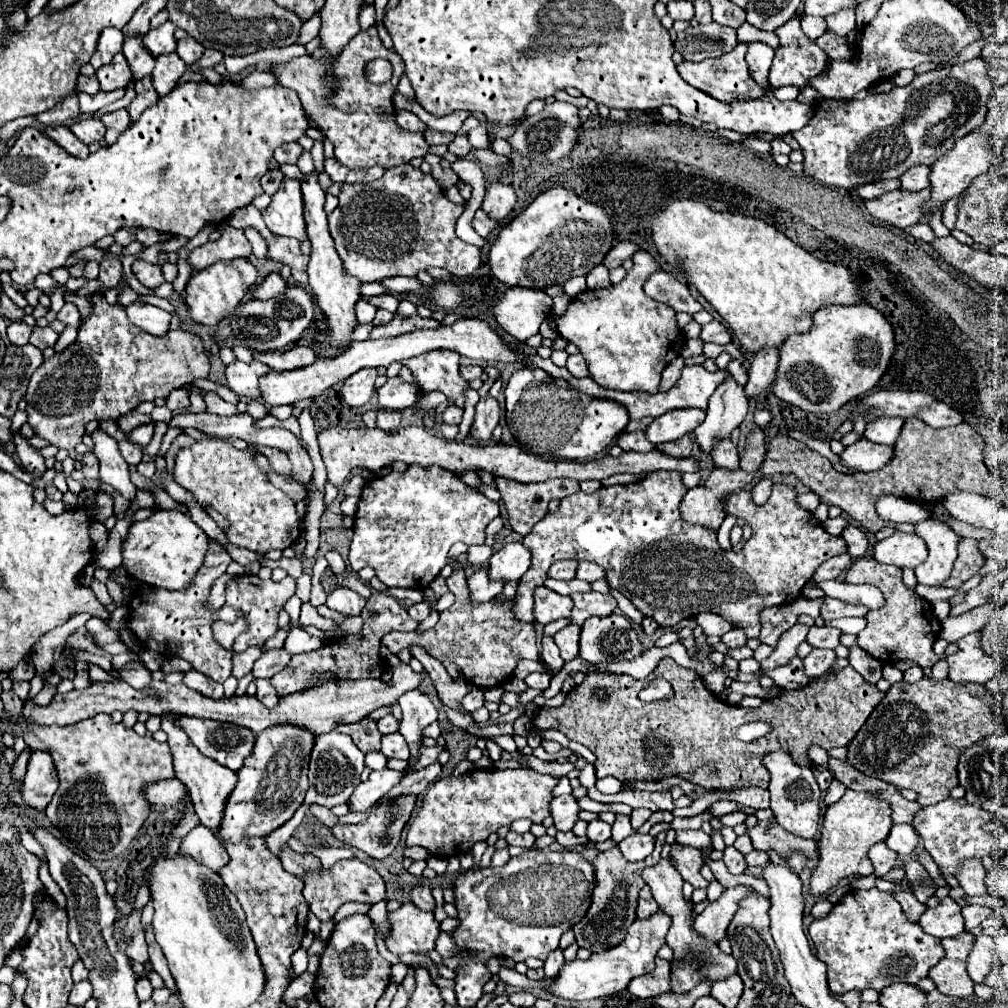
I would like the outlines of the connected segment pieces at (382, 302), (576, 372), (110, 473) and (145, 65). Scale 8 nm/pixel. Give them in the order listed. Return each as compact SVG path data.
M377 295L377 297L367 297L367 301L371 301L375 307L381 307L381 309L387 309L391 313L397 313L397 305L399 305L399 299L393 297L393 295Z
M579 353L569 355L565 367L567 367L567 371L569 371L573 377L587 377L587 375L589 375L589 373L587 373L587 365L585 365L585 361L583 361L583 357L581 357Z
M101 429L91 433L91 437L95 443L93 453L101 463L101 481L117 489L129 503L133 503L137 495L137 487L129 479L129 465L121 457L117 449L117 441L111 435L103 433Z
M143 35L125 37L123 55L127 57L127 61L131 65L135 81L149 75L153 71L153 67L155 67L155 57L151 53L147 53L147 49L143 45Z

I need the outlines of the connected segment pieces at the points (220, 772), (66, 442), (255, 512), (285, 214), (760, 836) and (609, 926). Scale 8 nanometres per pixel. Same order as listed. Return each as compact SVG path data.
M169 711L169 713L163 713L161 715L161 729L167 733L167 743L171 747L171 755L173 755L173 765L175 765L175 773L177 773L177 779L189 789L191 793L191 801L193 801L193 807L195 807L195 813L199 815L201 819L201 825L207 825L211 831L219 829L219 817L223 815L223 801L227 801L231 789L235 787L235 781L237 781L237 775L235 771L211 761L209 757L205 757L193 743L191 739L187 737L187 733L177 725L177 719L179 715Z
M101 291L91 293L89 301L93 303L93 311L87 319L83 319L75 343L39 365L39 369L29 379L29 387L25 393L27 423L37 423L37 437L49 441L57 449L67 451L73 451L81 443L85 425L89 421L119 419L125 413L137 409L137 405L143 401L167 397L173 389L191 383L195 379L195 373L197 377L207 377L211 365L209 353L203 347L201 337L193 331L177 329L165 337L151 337L143 333L143 329L131 325L125 313L125 305L107 303Z
M203 439L181 449L175 459L173 477L189 491L205 513L211 509L229 521L225 535L231 545L267 553L271 549L287 549L301 535L301 521L291 501L283 491L273 487L265 473L253 463L255 447L239 451L219 439Z
M283 179L279 191L271 197L269 207L261 211L269 231L279 237L307 241L307 225L303 219L303 193L299 181Z
M775 819L759 821L755 829L747 831L753 841L753 847L759 851L777 851L781 857L791 857L795 851L801 851L807 859L819 857L819 845L815 839L803 839L787 833Z
M661 831L655 837L655 851L639 863L627 863L625 857L619 853L619 849L611 849L611 851L603 851L595 861L595 873L597 873L597 887L595 893L591 897L591 909L587 911L587 917L583 917L583 921L579 925L573 927L573 933L577 937L577 945L589 949L591 953L601 953L607 951L615 945L619 945L625 937L627 927L635 921L635 909L637 909L637 895L641 891L641 887L645 885L641 873L645 867L653 867L661 861L661 851L665 845L665 831Z

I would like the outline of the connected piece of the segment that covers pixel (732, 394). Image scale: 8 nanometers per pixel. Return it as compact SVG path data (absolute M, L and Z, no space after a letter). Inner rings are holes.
M733 377L719 385L719 391L711 395L705 421L693 431L693 441L699 447L703 461L711 459L715 443L729 439L731 431L739 427L747 413L747 405L749 401L743 387Z

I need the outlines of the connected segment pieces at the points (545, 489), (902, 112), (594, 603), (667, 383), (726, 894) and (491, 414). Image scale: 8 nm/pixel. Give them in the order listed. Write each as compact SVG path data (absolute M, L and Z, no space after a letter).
M497 479L497 489L509 513L509 523L519 535L527 535L537 521L547 515L551 499L563 499L579 491L579 483L571 479L551 479L549 485L517 483Z
M975 57L965 63L949 65L943 69L935 69L923 75L917 75L905 87L893 87L889 93L869 95L863 101L855 99L821 99L813 105L811 121L791 133L803 151L803 171L809 177L819 179L825 185L855 189L859 185L875 183L881 179L897 179L909 167L923 163L933 165L945 151L953 147L953 143L971 133L977 125L985 121L987 101L993 89L991 83L991 65L983 57Z
M597 591L589 593L571 593L571 599L575 603L571 613L571 623L583 625L587 617L591 615L611 615L617 609L617 601L611 595L603 595Z
M683 357L671 361L671 365L667 365L661 373L661 383L659 383L659 391L667 391L671 389L671 385L677 383L677 379L681 377L681 369L683 369Z
M749 885L727 887L717 901L713 901L701 915L695 917L695 929L699 929L699 933L705 937L711 937L711 941L721 941L735 911L739 909L739 901L751 895L751 891L755 889Z
M491 395L485 399L479 399L477 411L475 411L475 423L471 427L471 437L479 443L487 443L491 439L493 429L499 423L499 403Z

